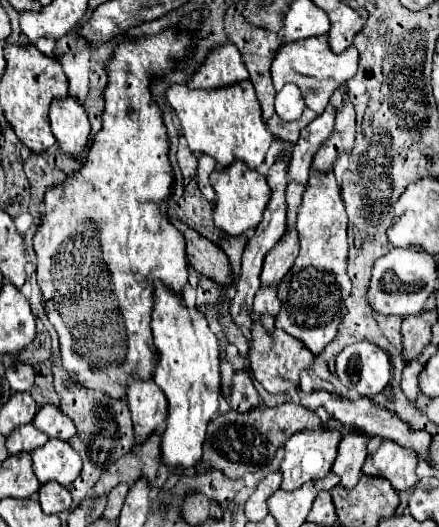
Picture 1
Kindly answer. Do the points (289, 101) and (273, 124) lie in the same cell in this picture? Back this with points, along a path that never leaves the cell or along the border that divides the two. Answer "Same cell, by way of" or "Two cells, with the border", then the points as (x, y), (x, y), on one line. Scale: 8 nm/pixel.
Two cells, with the border (275, 114), (282, 121), (290, 122), (295, 121), (297, 118), (302, 118), (304, 109), (307, 108)

